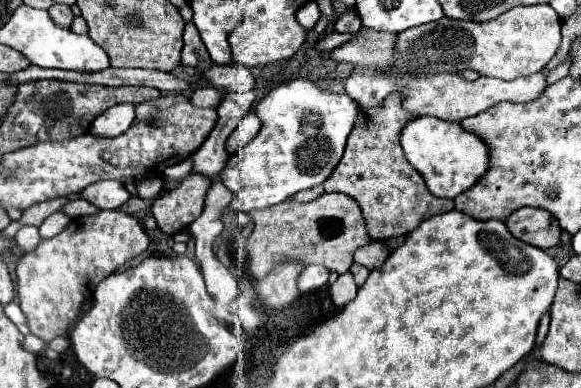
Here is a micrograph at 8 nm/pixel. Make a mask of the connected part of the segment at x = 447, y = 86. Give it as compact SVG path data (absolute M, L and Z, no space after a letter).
M536 72L524 78L516 80L498 80L498 78L486 78L480 76L474 82L464 80L458 74L434 74L434 76L424 76L424 78L414 78L406 82L406 86L398 88L400 94L404 94L404 108L410 112L416 112L418 116L436 116L440 120L448 122L460 122L468 116L476 116L490 106L508 100L508 102L532 102L536 100L544 90L546 90L546 74Z

